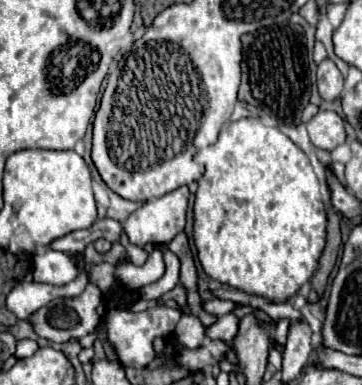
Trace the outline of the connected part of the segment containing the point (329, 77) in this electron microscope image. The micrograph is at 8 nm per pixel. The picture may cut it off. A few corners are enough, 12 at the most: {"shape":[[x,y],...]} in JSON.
{"shape":[[331,60],[319,64],[317,88],[323,100],[337,100],[343,74]]}

